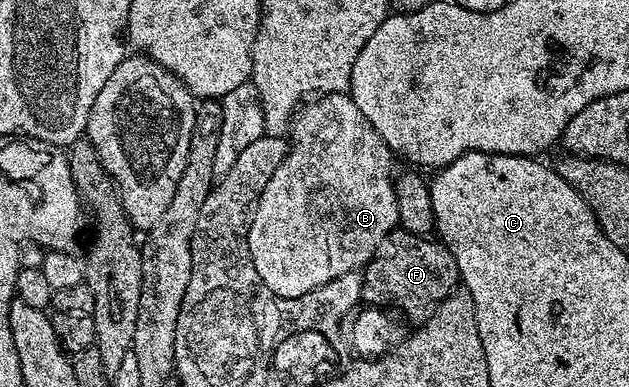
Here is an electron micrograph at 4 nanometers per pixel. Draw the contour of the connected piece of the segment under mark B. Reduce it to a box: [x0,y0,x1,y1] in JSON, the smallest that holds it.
[247,92,399,298]

